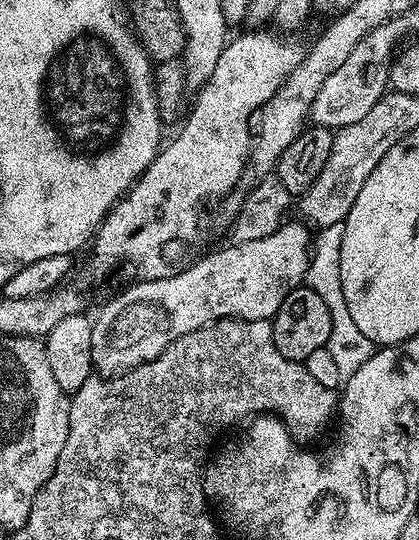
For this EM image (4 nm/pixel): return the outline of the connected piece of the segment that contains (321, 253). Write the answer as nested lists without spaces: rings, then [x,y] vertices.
[[[344,223],[327,225],[316,232],[311,243],[304,286],[319,293],[319,297],[323,297],[323,302],[327,304],[327,309],[331,313],[329,352],[331,357],[335,357],[339,373],[343,377],[348,377],[355,373],[355,369],[364,367],[366,361],[373,356],[375,344],[367,337],[363,337],[363,332],[355,326],[355,321],[351,321],[351,312],[348,311],[347,300],[343,297],[343,281],[339,277],[339,252],[343,249],[344,232]]]

